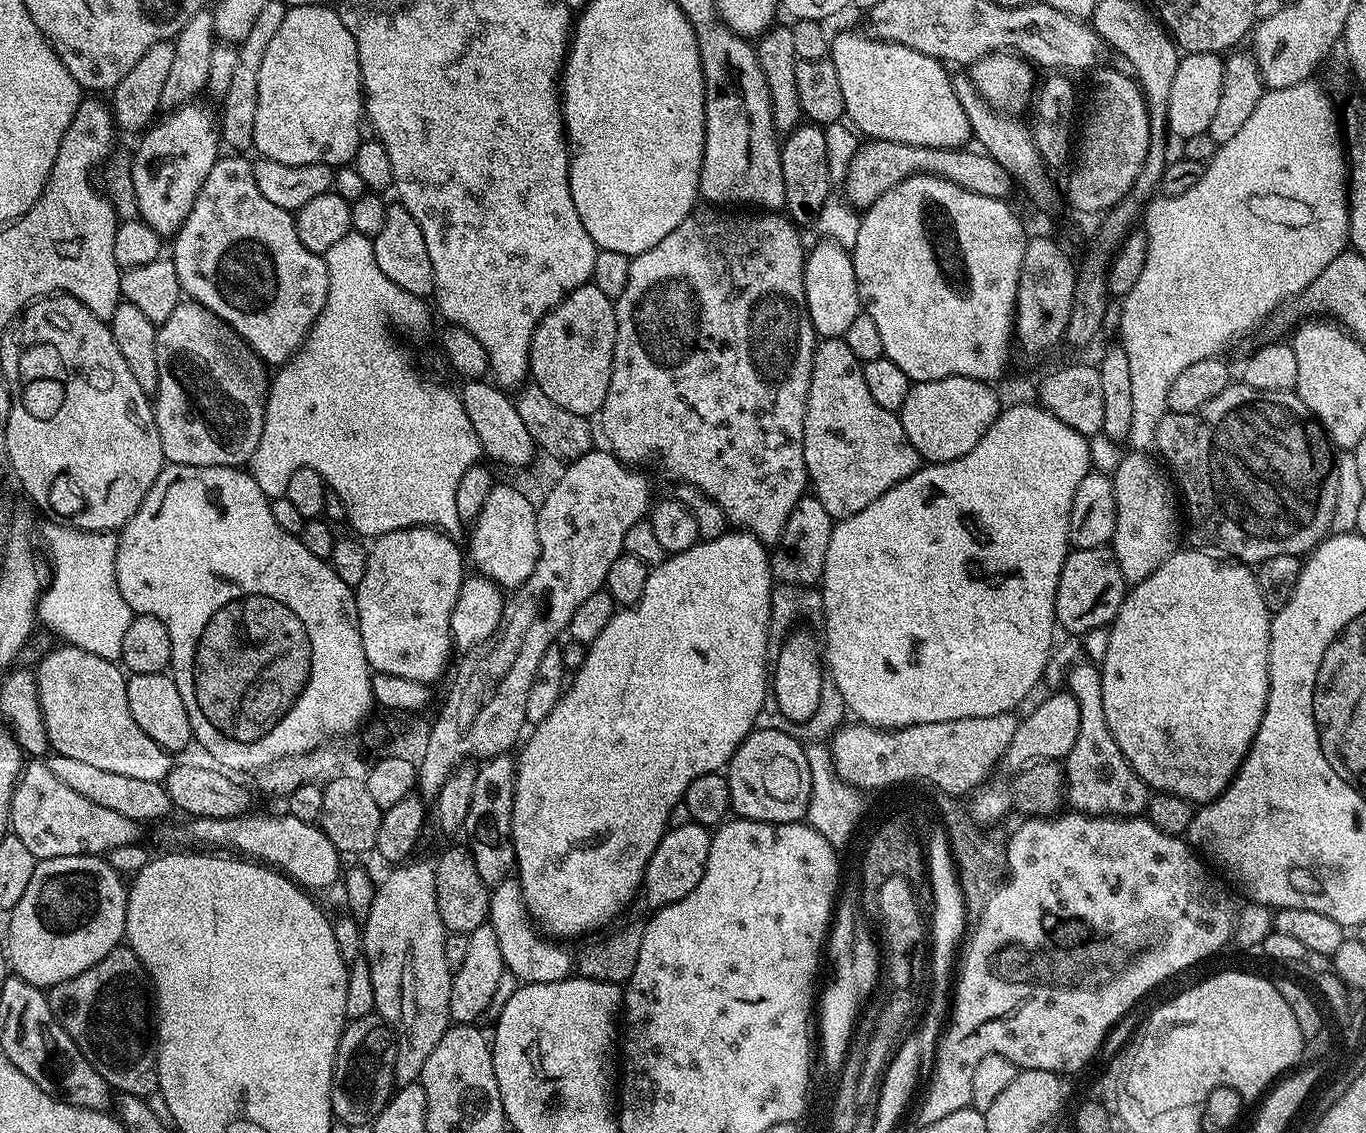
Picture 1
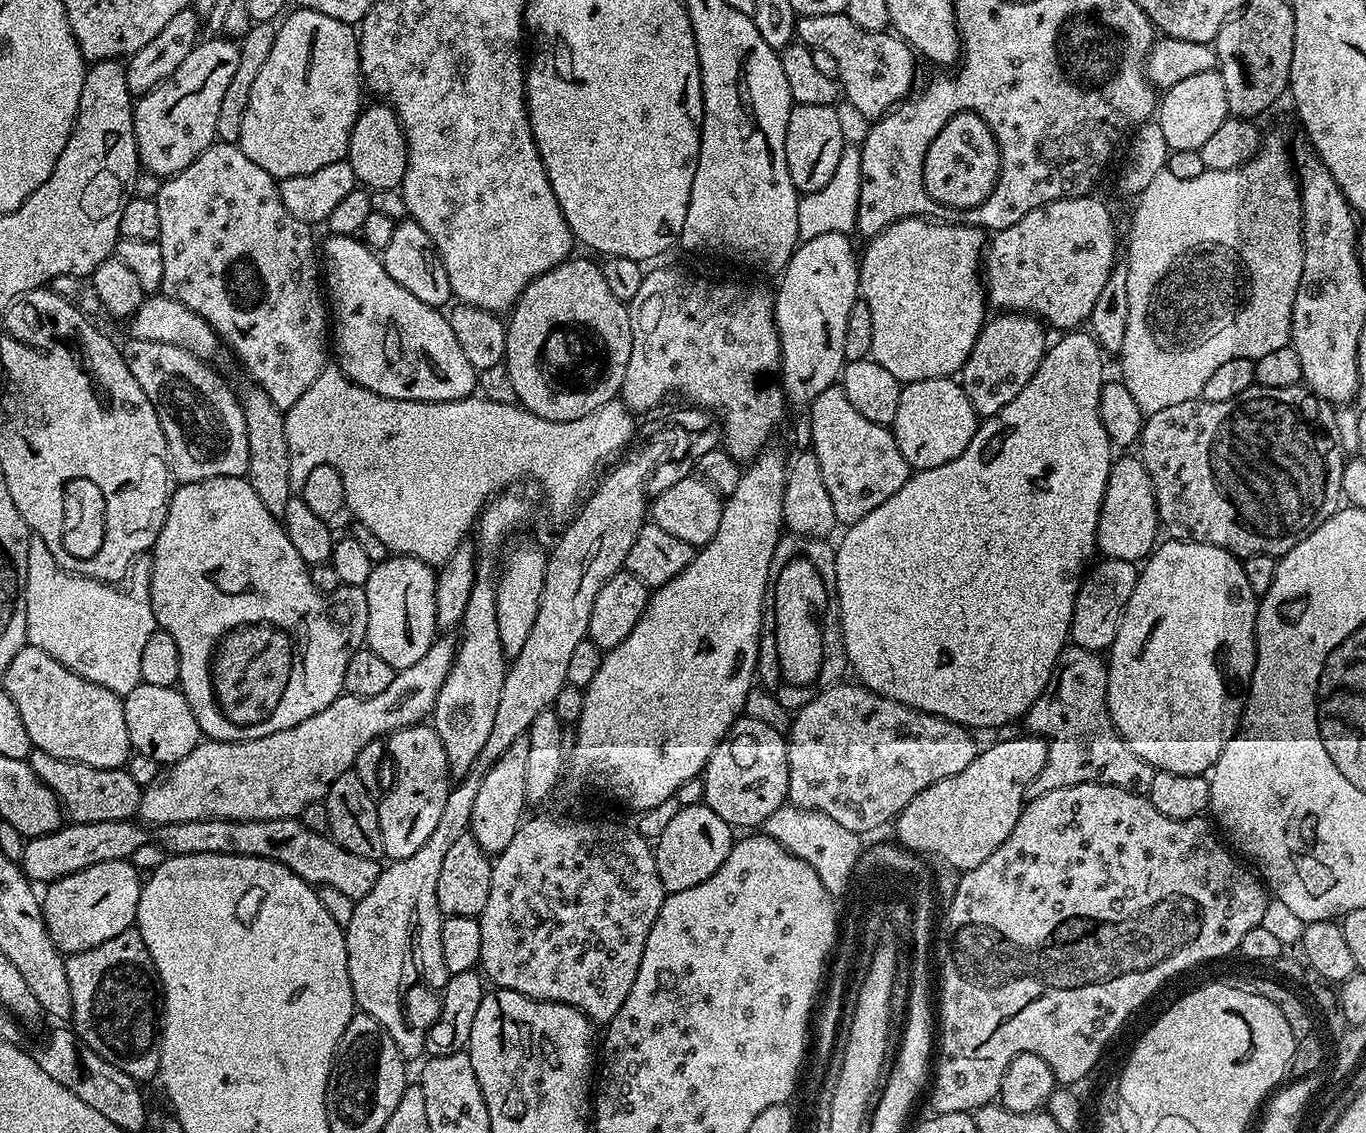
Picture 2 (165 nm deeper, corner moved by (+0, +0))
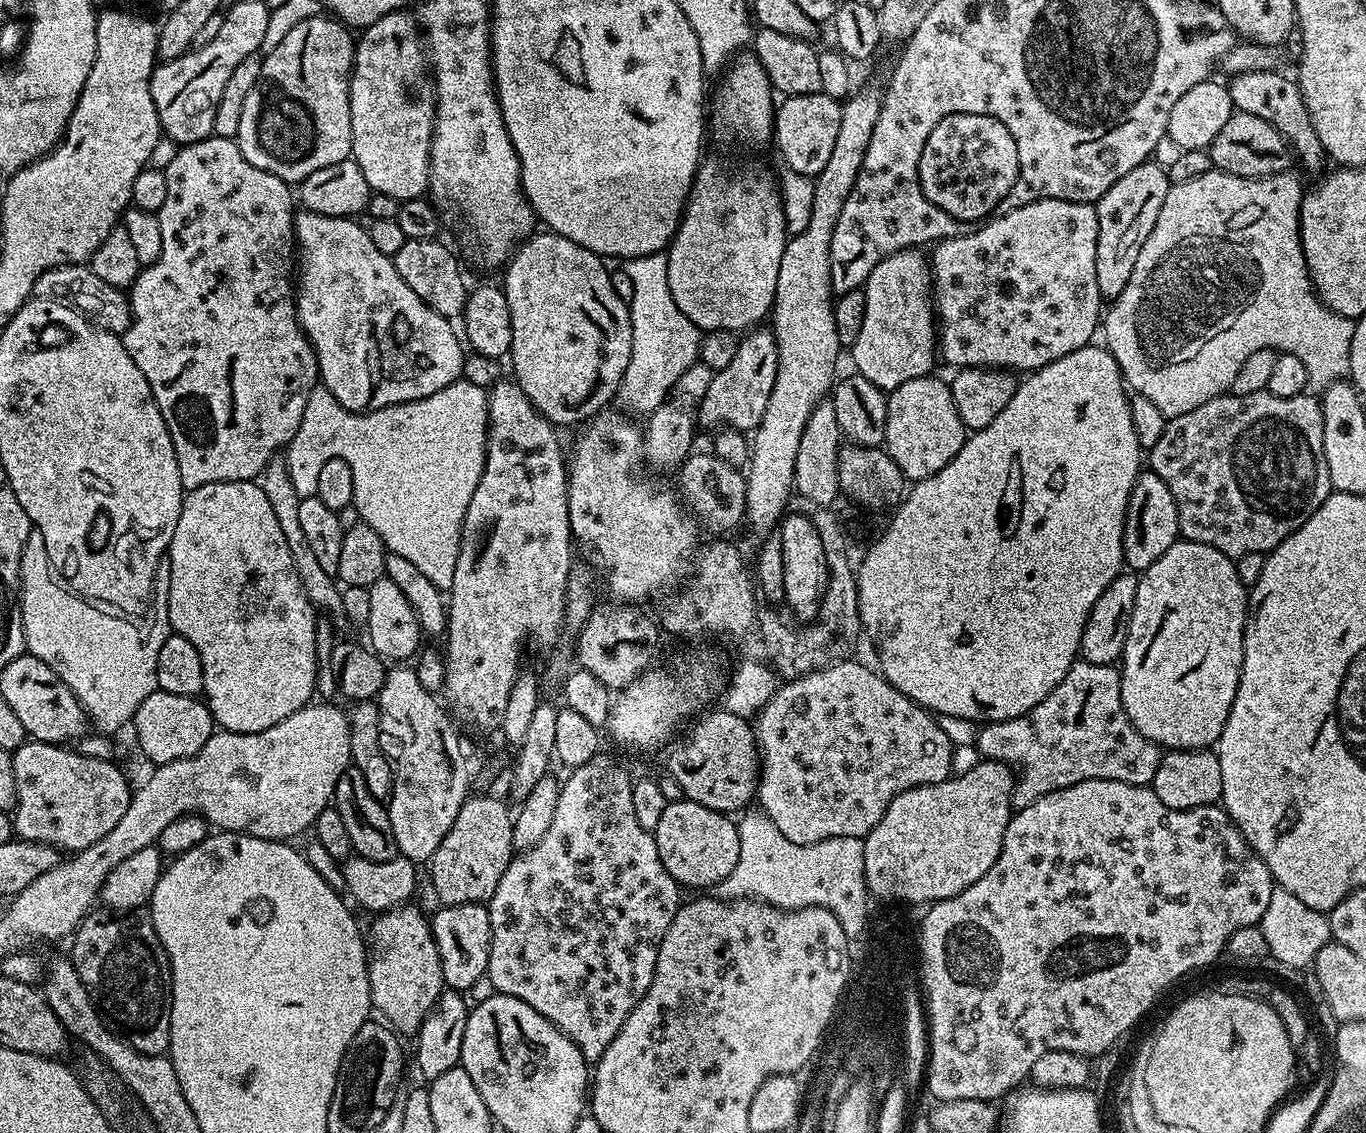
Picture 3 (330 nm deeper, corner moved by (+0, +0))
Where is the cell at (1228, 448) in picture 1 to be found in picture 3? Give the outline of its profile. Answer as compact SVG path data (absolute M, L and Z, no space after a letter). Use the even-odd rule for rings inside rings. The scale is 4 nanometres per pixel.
M1261 391L1245 396L1234 396L1225 394L1214 398L1210 402L1202 402L1198 410L1190 410L1190 414L1173 416L1167 421L1162 430L1162 438L1154 442L1154 446L1147 453L1146 460L1150 463L1150 470L1166 482L1170 494L1174 494L1174 502L1178 510L1178 526L1180 527L1180 536L1185 540L1202 542L1206 546L1214 546L1222 554L1230 557L1238 557L1242 554L1254 554L1263 552L1265 554L1277 548L1286 537L1294 534L1307 520L1322 502L1333 491L1330 482L1330 470L1326 470L1326 454L1324 453L1324 415L1320 409L1320 400L1312 397L1311 394L1295 396L1294 398L1278 398L1268 391Z

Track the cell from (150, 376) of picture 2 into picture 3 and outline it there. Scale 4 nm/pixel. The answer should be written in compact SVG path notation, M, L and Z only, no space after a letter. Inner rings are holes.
M215 134L207 136L193 144L185 144L177 147L174 162L163 169L166 178L166 198L168 199L159 210L160 225L162 226L162 254L158 254L158 262L141 267L140 274L132 283L130 289L130 307L132 310L132 325L122 334L126 354L134 358L134 366L142 370L142 378L150 382L150 390L156 399L158 410L168 427L168 433L172 436L174 450L178 458L178 470L182 474L182 482L185 489L191 490L198 486L206 486L214 482L226 482L227 480L256 480L261 470L270 461L277 459L279 450L287 449L288 443L294 438L298 430L298 422L302 422L302 414L306 410L306 402L310 398L312 389L318 384L318 369L316 367L316 351L312 349L312 343L308 335L300 328L300 319L296 317L296 305L294 303L294 241L296 230L294 227L294 204L293 189L282 178L278 178L269 172L258 170L242 154L240 145L235 139ZM174 322L180 324L180 344L172 344L172 332L176 332ZM184 340L192 340L196 344L196 352L200 352L200 364L204 364L204 372L208 372L208 356L224 356L224 360L212 360L212 372L216 372L216 380L228 380L224 386L214 386L212 392L204 390L206 396L199 394L184 393L170 394L170 380L178 376L180 372L180 356L178 356L178 368L166 368L160 370L160 346L172 344L172 352L180 348L180 352L192 352L192 344L184 344Z

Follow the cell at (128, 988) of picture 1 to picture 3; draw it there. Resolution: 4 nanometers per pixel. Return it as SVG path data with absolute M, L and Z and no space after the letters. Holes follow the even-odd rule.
M108 915L112 916L84 917L70 940L72 965L78 970L78 978L82 978L96 1011L113 1032L126 1034L126 1043L142 1054L165 1055L172 1001L160 939L156 937L151 915Z

